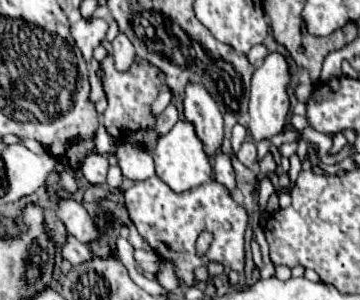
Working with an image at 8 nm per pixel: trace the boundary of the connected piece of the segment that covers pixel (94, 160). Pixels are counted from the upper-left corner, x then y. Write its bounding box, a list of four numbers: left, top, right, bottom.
[81,153,107,185]

